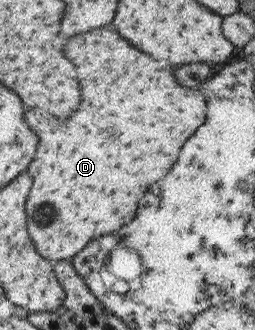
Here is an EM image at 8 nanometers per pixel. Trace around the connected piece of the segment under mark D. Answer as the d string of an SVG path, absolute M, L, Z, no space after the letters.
M97 28L97 30L89 30L77 38L71 38L63 50L65 58L75 66L77 64L77 72L79 72L79 90L81 90L81 102L79 102L79 110L75 110L67 120L57 120L49 114L37 112L37 110L29 110L23 114L25 124L35 132L37 136L37 150L35 156L27 168L27 176L31 178L31 190L27 194L25 200L25 226L27 226L27 234L33 242L33 248L39 256L43 256L45 260L51 261L53 264L59 260L71 260L74 254L77 254L85 244L89 243L89 236L101 236L105 232L113 232L117 228L121 228L123 224L127 224L137 208L137 202L141 198L141 194L155 182L159 180L165 170L169 170L169 166L175 162L175 156L179 152L179 148L183 146L185 138L189 138L189 134L193 134L193 130L197 130L197 126L201 126L201 122L205 120L205 100L203 96L193 90L193 88L181 88L175 84L173 76L171 76L171 68L165 62L153 62L149 56L139 54L135 48L131 48L125 40L121 40L115 30L109 28Z

